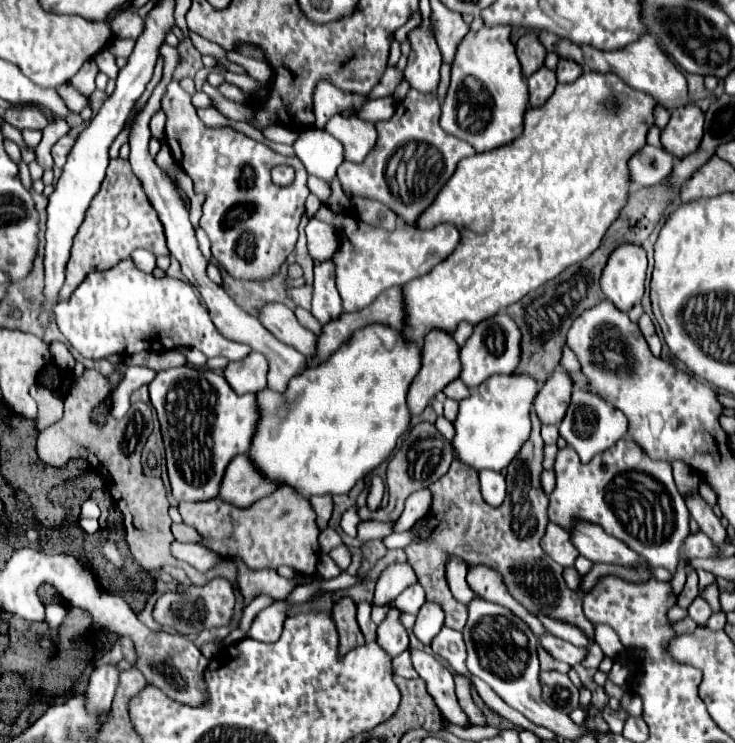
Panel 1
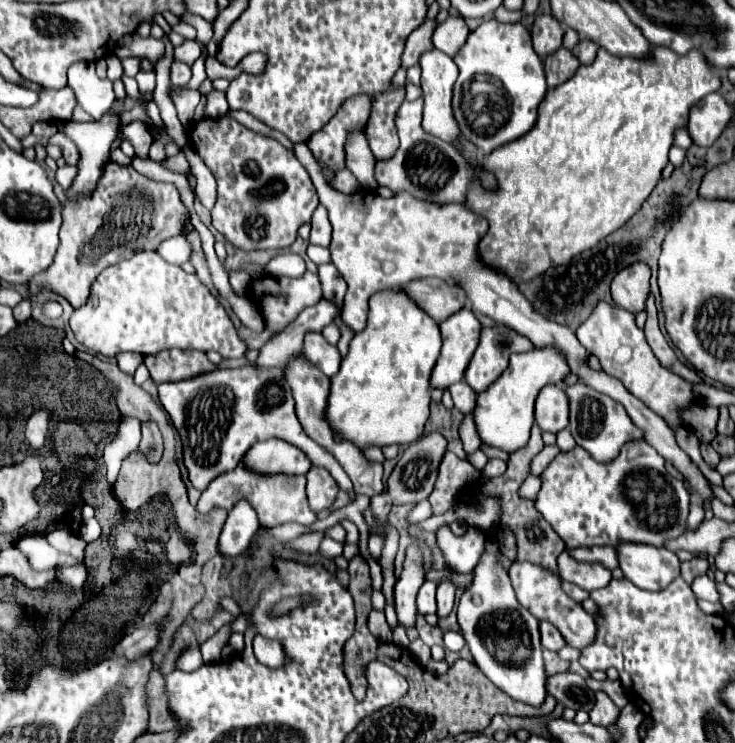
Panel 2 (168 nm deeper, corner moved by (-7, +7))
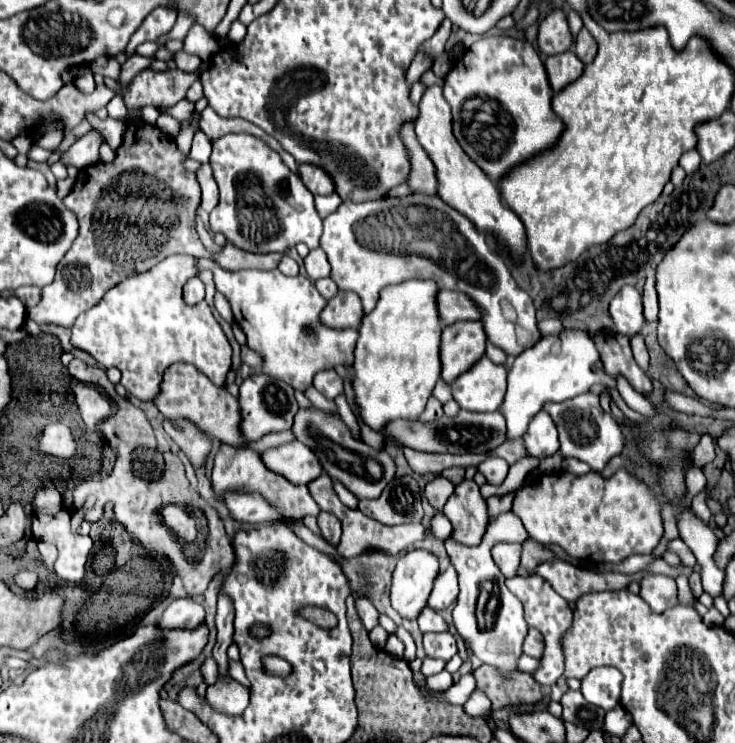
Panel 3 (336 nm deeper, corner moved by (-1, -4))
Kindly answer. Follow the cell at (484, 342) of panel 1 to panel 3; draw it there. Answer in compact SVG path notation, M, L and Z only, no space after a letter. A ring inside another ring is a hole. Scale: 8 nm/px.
M487 357L479 359L467 373L459 375L453 383L451 383L451 391L453 391L453 399L459 403L461 409L465 411L477 411L477 413L487 413L487 411L497 411L503 403L505 397L505 375L507 369L503 365L495 365L491 363Z

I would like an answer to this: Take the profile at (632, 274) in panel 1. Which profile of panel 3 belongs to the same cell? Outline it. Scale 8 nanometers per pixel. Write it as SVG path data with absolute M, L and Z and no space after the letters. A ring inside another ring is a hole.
M627 285L619 291L619 295L613 297L611 301L611 317L615 321L615 333L633 337L641 331L645 317L643 317L643 305L641 305L641 293Z

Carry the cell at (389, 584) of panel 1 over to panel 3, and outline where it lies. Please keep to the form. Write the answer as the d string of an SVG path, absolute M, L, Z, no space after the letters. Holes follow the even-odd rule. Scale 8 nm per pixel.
M389 635L384 650L397 658L403 658L404 644L396 635Z

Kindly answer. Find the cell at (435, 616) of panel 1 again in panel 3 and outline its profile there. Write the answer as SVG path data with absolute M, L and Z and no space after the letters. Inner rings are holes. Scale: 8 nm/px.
M449 567L445 573L441 573L435 579L435 587L433 593L429 597L429 607L435 611L441 611L445 607L449 607L459 595L459 587L457 587L457 579L455 579L455 569Z

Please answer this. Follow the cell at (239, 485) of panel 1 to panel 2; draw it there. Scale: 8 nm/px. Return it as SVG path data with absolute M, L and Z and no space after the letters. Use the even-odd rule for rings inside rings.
M277 438L253 444L243 464L257 474L307 474L311 468L311 460L299 448Z

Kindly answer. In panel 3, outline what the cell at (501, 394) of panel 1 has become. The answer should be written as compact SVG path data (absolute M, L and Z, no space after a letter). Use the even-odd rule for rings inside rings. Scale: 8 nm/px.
M575 327L563 329L559 335L543 335L533 347L517 355L509 367L507 393L499 409L507 419L507 437L521 437L527 431L531 417L541 411L543 403L573 399L575 395L587 393L593 385L603 385L607 389L615 387L615 379L603 369L593 337L585 329Z

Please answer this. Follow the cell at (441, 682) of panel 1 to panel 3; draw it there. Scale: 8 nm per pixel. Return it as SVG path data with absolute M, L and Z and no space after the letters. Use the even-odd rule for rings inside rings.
M423 659L421 673L423 673L425 677L431 677L431 675L443 671L443 667L445 667L445 661L439 661L439 659Z

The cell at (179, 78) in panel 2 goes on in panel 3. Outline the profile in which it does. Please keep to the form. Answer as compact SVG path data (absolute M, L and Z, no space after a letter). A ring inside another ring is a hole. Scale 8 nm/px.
M145 69L131 79L123 99L127 109L153 107L171 107L185 99L187 89L199 79L199 73L185 73L179 69L157 71Z

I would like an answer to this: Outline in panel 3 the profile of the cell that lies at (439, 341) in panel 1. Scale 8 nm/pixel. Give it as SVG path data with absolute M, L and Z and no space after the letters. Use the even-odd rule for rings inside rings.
M457 321L443 329L441 377L451 383L485 355L487 335L481 321Z

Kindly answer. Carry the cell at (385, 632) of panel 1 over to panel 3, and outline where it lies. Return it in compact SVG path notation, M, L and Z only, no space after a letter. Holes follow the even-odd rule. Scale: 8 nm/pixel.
M413 549L405 553L393 573L393 609L405 619L415 619L425 609L437 575L439 559L431 551Z

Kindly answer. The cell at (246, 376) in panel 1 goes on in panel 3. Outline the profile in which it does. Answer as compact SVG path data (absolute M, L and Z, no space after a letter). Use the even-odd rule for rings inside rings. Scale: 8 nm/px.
M339 291L323 309L321 319L325 325L335 329L345 329L345 327L357 329L361 325L363 315L365 311L359 295L355 295L353 291Z

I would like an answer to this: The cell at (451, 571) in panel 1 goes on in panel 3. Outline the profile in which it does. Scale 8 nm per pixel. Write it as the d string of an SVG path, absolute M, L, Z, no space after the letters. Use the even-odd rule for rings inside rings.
M463 481L455 487L453 495L445 503L445 517L453 523L453 539L463 545L479 545L487 529L487 503L481 497L475 481Z

